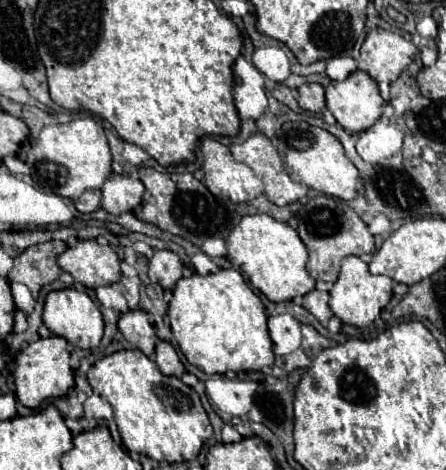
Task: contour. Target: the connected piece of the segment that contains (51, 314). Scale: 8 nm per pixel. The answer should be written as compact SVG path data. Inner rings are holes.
M64 288L54 290L48 294L44 304L44 324L56 334L66 338L72 346L82 350L92 350L100 346L102 334L104 334L104 320L98 310L98 306L92 302L92 298L86 292L78 292L76 288Z

